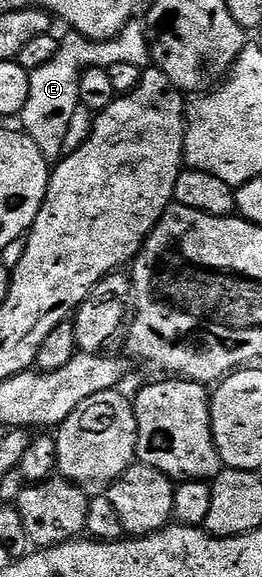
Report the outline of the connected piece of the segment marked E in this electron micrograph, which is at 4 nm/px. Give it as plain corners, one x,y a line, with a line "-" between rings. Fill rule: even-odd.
76,32
69,35
60,41
57,54
49,62
30,71
29,99
19,115
22,131
37,143
37,148
49,162
58,161
64,155
69,122
81,106
80,74
87,68
103,68
101,41
90,40

